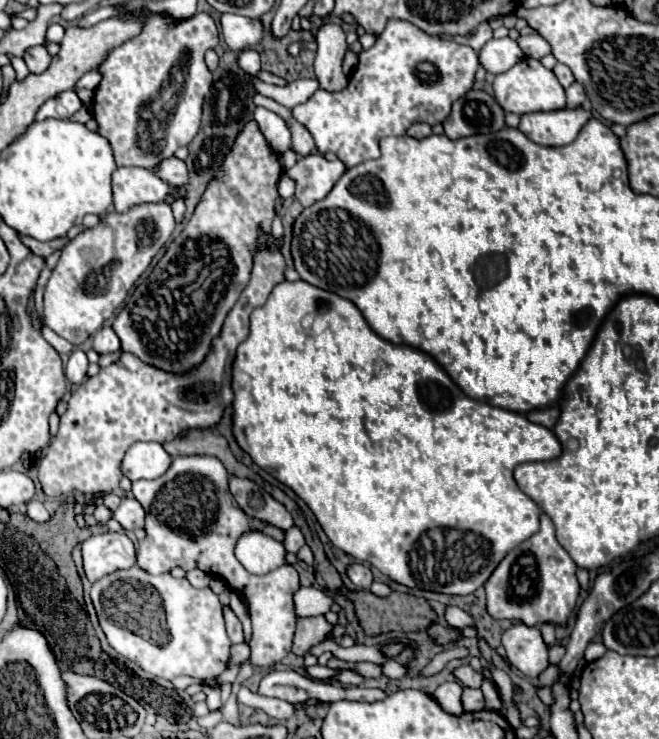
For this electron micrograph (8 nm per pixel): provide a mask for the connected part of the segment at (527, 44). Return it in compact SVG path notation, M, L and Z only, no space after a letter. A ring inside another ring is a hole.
M520 35L516 41L518 41L518 45L520 45L520 49L524 51L526 57L542 59L544 55L550 53L548 41L544 37L540 37L540 35Z

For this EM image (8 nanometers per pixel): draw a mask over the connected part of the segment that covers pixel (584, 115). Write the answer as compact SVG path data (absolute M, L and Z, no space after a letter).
M584 107L558 109L558 111L538 111L522 115L518 129L538 145L560 147L572 143L582 127L592 119L592 113Z

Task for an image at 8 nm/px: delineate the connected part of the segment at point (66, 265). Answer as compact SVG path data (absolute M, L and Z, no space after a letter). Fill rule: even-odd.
M168 203L134 205L126 213L108 213L96 227L78 233L60 255L44 287L44 325L72 345L84 343L106 319L114 317L130 287L148 269L154 255L170 239L174 217Z

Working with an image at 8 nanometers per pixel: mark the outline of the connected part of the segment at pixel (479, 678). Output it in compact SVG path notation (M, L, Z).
M460 665L452 673L464 687L480 687L484 681L484 675L480 671L474 671L470 665Z

